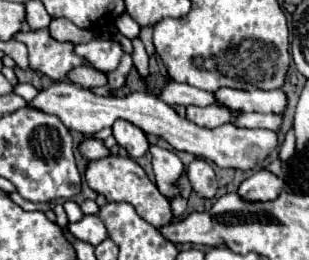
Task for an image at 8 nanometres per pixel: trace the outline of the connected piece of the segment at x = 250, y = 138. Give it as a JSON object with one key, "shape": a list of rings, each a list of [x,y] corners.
{"shape":[[[55,81],[49,89],[43,89],[31,103],[31,107],[37,107],[45,113],[57,115],[65,127],[71,131],[79,131],[83,135],[91,135],[101,131],[103,127],[111,127],[117,119],[125,119],[139,129],[143,129],[147,135],[155,135],[165,139],[173,149],[187,151],[193,155],[203,155],[205,159],[213,161],[219,167],[233,167],[233,169],[251,169],[259,165],[275,147],[277,147],[277,133],[269,129],[239,129],[233,127],[233,123],[207,129],[199,127],[187,117],[179,117],[173,107],[169,107],[165,101],[161,101],[157,95],[149,93],[129,93],[125,97],[99,97],[93,95],[89,89],[83,89],[79,85],[67,83],[67,81]]]}

